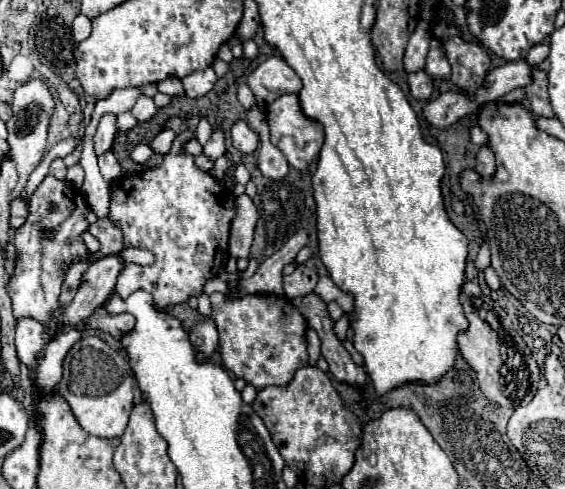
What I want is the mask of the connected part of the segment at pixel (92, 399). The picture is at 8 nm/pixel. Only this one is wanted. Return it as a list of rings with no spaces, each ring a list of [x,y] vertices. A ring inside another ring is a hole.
[[[83,335],[63,361],[63,379],[59,391],[69,403],[79,425],[95,437],[121,437],[127,429],[129,413],[133,407],[135,375],[125,357],[93,335]]]

